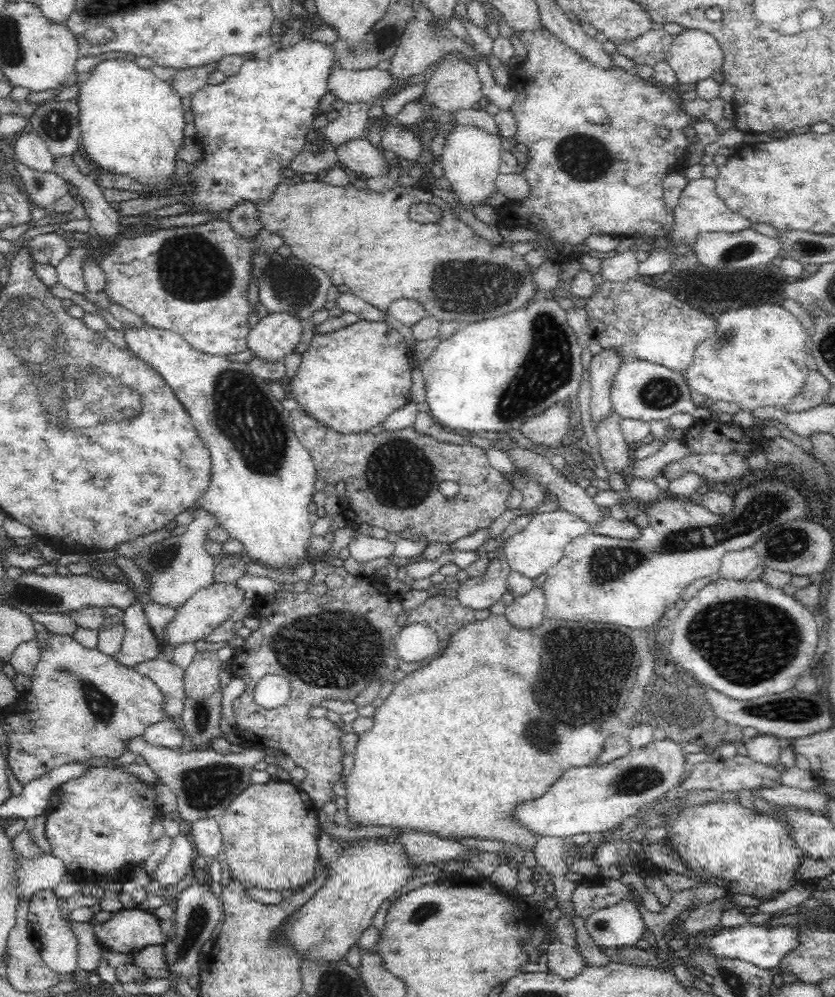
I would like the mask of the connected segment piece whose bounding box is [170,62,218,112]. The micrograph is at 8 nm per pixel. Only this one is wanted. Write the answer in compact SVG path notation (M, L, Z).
M212 62L205 66L184 68L176 72L170 84L182 100L184 112L190 110L193 95L207 86L207 79L217 68L218 63Z

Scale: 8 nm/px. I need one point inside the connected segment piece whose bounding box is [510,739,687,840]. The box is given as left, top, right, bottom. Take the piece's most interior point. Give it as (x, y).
(591, 799)

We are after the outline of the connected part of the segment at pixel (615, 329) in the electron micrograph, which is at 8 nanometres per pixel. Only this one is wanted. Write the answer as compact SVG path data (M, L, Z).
M603 280L594 296L586 300L591 340L598 340L602 349L614 349L624 360L647 360L682 373L691 364L694 346L710 338L716 320L678 302L672 294L642 284L638 280L608 282Z

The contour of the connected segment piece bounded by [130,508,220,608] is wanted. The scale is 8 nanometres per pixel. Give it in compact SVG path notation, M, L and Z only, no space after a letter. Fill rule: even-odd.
M197 508L194 510L194 521L186 527L182 536L166 538L158 546L152 546L148 552L137 554L130 558L139 567L141 572L149 578L150 590L146 595L150 602L158 603L166 607L178 608L182 606L195 592L203 587L210 586L214 581L217 559L211 557L205 549L209 539L209 533L220 526L215 518L209 516L206 510Z

